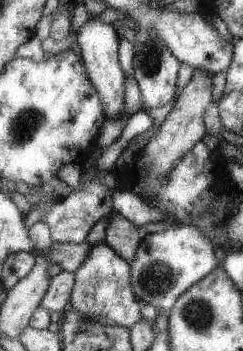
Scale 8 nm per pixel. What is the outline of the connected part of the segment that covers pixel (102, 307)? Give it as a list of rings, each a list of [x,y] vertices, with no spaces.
[[[107,243],[93,246],[85,263],[75,272],[76,287],[73,289],[70,307],[79,311],[81,317],[99,323],[99,325],[124,326],[129,328],[135,321],[142,319],[131,285],[129,264]]]

